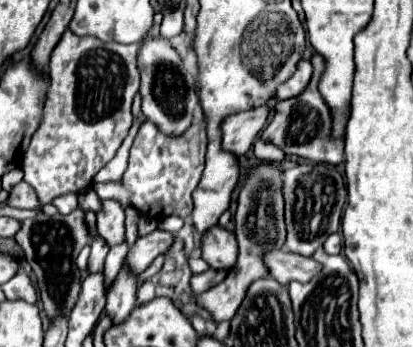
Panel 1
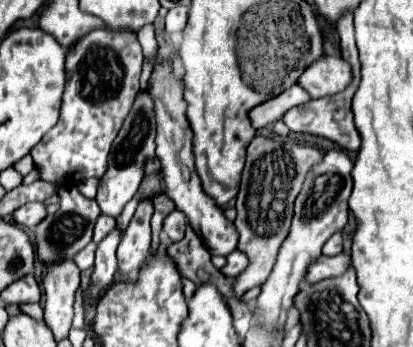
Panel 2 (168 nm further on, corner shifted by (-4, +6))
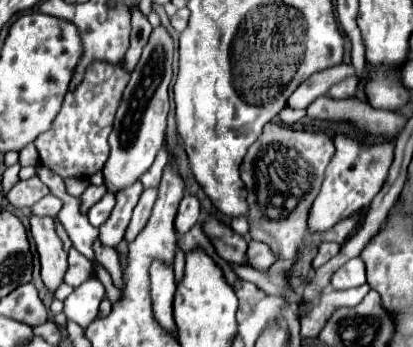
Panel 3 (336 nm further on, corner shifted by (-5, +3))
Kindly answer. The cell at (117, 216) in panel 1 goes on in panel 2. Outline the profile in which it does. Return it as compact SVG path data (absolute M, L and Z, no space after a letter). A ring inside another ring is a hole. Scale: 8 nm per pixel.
M146 88L146 90L140 90L136 94L132 110L128 112L116 140L112 142L112 150L110 150L110 156L108 156L108 168L106 168L104 176L100 178L98 196L96 196L96 202L98 202L98 206L104 214L108 214L112 218L118 218L122 208L126 206L126 202L132 200L132 196L136 194L136 190L138 190L138 186L144 178L146 162L156 158L154 138L156 138L154 100L152 100L152 94L150 94L150 88Z

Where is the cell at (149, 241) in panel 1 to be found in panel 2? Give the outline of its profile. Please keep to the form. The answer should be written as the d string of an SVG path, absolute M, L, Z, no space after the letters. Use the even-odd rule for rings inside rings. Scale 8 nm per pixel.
M180 210L170 212L164 220L164 232L170 236L170 240L174 240L174 242L182 240L184 230L186 230L186 214Z

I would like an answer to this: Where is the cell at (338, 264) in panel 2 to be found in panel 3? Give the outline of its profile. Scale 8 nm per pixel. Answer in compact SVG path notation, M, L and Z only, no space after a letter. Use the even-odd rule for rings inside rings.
M359 257L347 261L343 267L339 267L331 277L333 289L351 289L365 283L365 265Z

